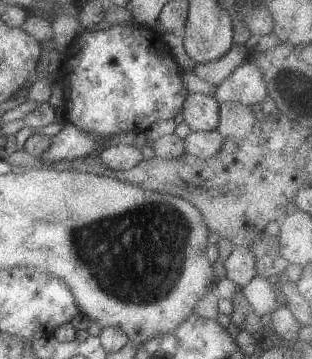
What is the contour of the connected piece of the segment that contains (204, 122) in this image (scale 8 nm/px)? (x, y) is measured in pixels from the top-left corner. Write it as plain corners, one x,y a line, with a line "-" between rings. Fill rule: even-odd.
204,93
188,94
183,107
184,122
192,131
216,131
219,125
219,102

